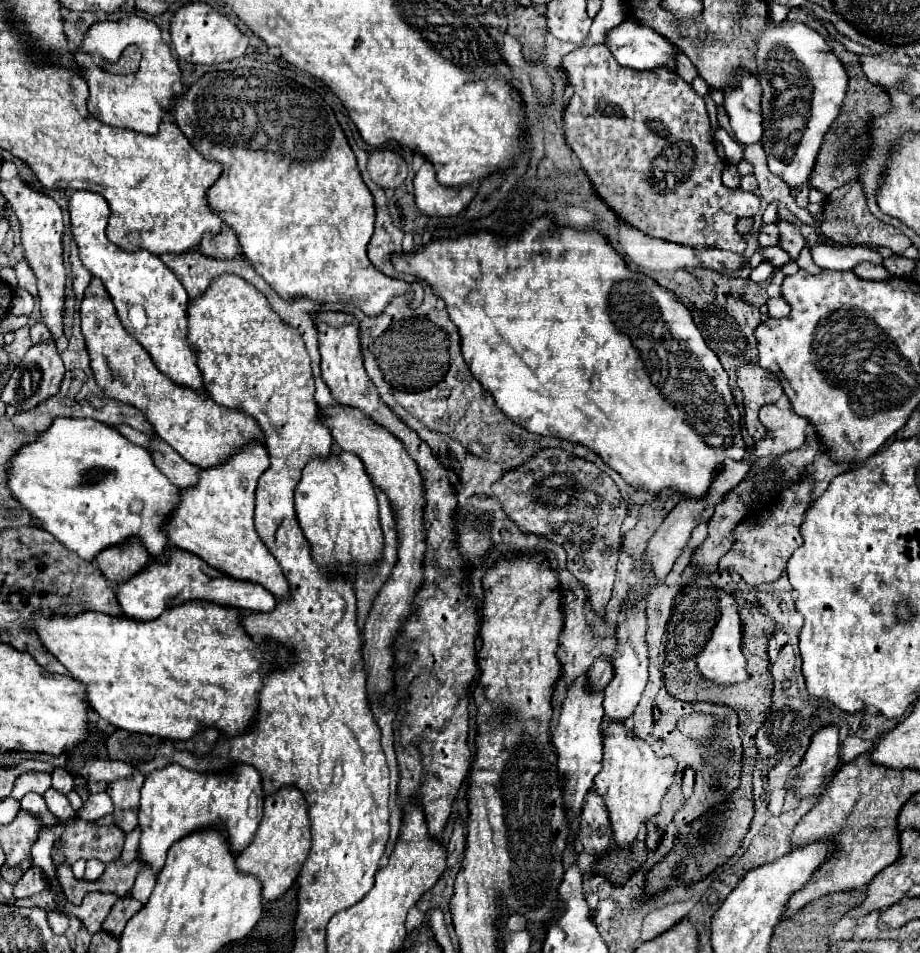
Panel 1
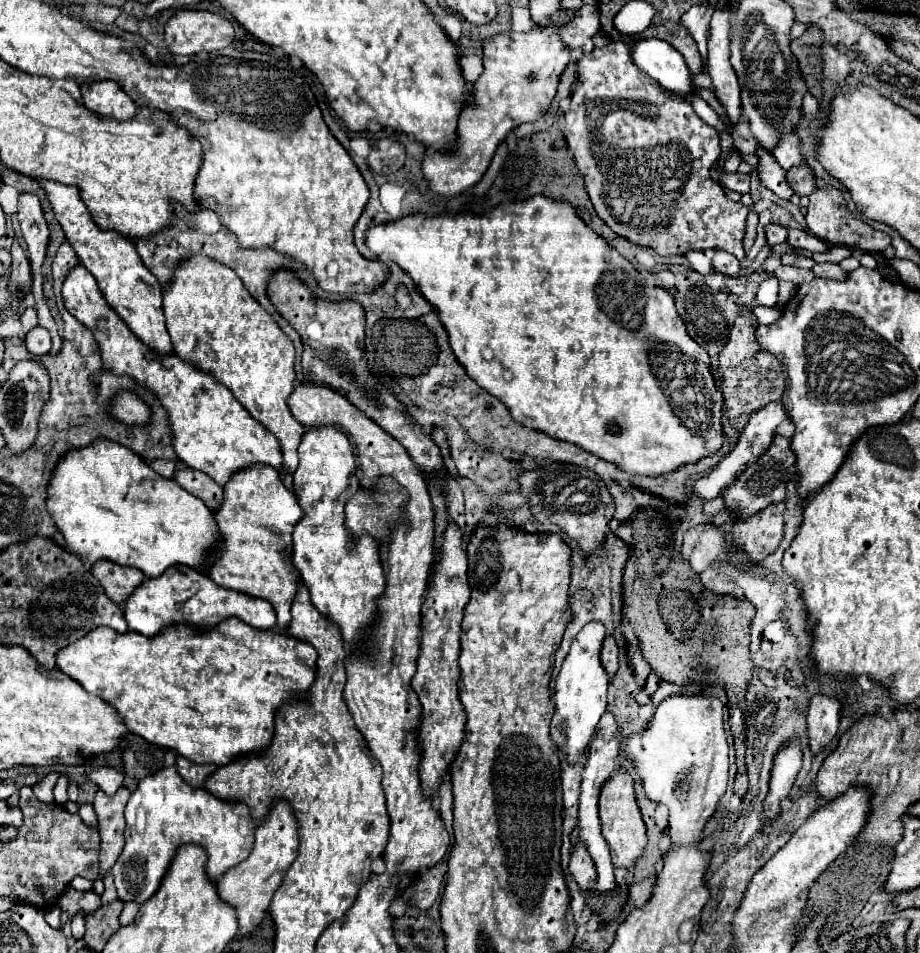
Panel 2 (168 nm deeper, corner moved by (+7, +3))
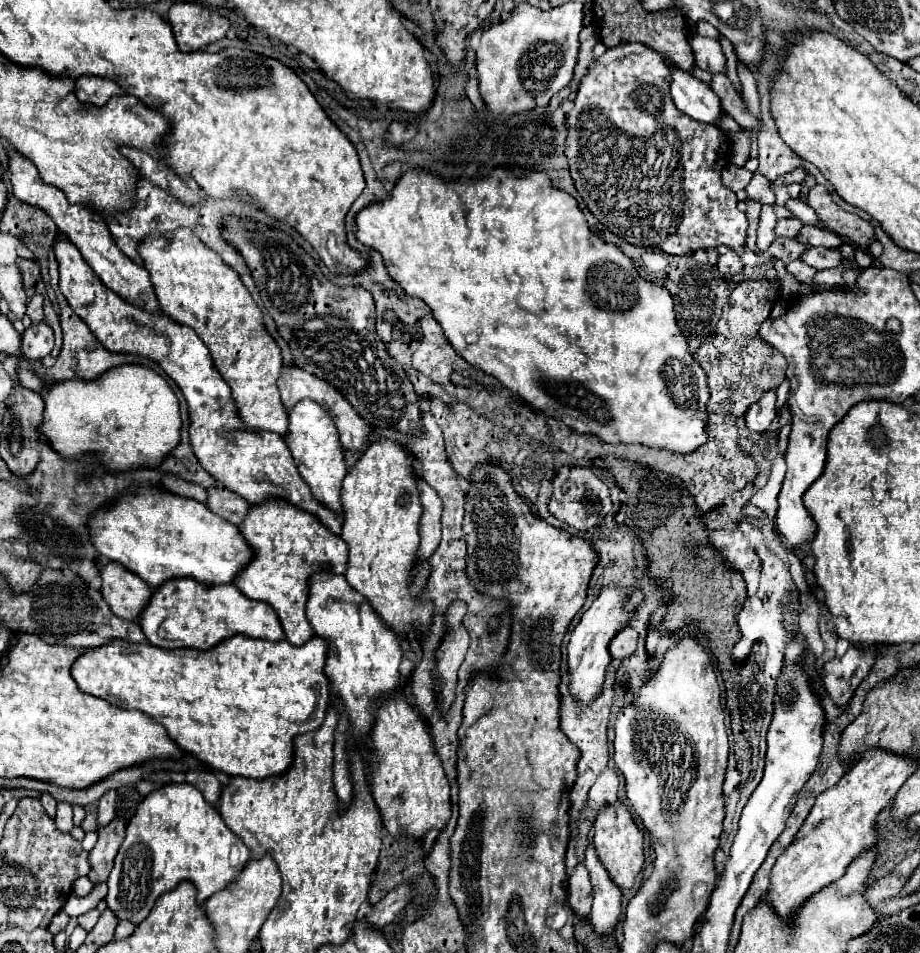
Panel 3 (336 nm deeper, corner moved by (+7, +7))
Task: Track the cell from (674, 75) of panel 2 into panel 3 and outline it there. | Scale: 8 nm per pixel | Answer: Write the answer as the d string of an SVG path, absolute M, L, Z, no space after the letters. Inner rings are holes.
M672 67L672 99L682 113L696 121L718 125L724 117L718 95L706 83L676 67Z

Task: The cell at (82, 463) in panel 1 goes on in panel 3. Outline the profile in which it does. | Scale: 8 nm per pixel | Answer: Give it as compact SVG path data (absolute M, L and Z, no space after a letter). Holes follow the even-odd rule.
M140 487L138 491L124 495L118 503L106 505L102 507L102 511L96 511L90 517L90 533L94 547L100 555L120 563L122 567L144 579L152 589L158 589L162 583L180 577L192 577L196 583L206 587L232 583L236 575L244 569L244 563L254 557L252 547L236 525L218 517L206 505L194 499L184 499L154 487Z

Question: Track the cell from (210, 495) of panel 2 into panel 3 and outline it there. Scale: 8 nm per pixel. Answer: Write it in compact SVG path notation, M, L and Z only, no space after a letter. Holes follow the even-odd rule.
M218 485L218 487L208 491L208 509L214 511L216 515L228 519L230 523L240 525L250 511L250 503L244 501L234 491Z

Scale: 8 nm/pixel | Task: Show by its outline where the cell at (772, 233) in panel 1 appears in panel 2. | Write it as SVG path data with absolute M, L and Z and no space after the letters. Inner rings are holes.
M768 225L766 227L766 243L768 245L776 245L776 243L784 243L788 237L788 229L782 225Z

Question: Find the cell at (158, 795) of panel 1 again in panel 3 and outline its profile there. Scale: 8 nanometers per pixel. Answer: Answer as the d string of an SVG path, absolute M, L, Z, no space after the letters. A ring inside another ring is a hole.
M184 783L184 785L166 785L154 793L150 793L140 805L136 815L126 827L126 839L116 855L114 869L108 877L108 895L106 905L116 915L118 921L130 921L134 925L140 925L150 909L154 907L156 899L162 893L172 891L178 883L190 881L196 885L196 901L204 903L210 895L214 895L214 889L226 889L230 883L234 883L240 875L240 871L246 867L250 859L250 851L242 843L240 837L236 837L220 817L220 813L204 801L204 797L198 793L196 787ZM232 851L238 851L238 867L230 863Z

